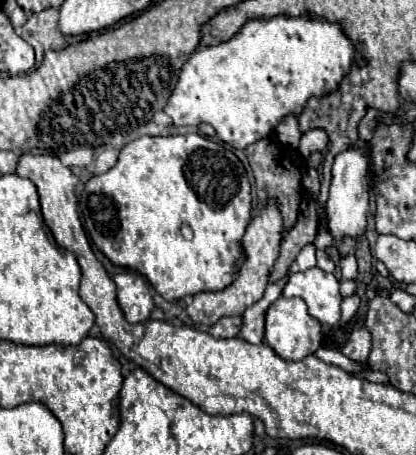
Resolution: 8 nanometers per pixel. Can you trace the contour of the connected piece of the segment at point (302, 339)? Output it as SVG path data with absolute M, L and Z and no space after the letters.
M279 296L265 314L265 342L283 360L303 360L321 346L321 324L307 314L305 302L301 298Z

